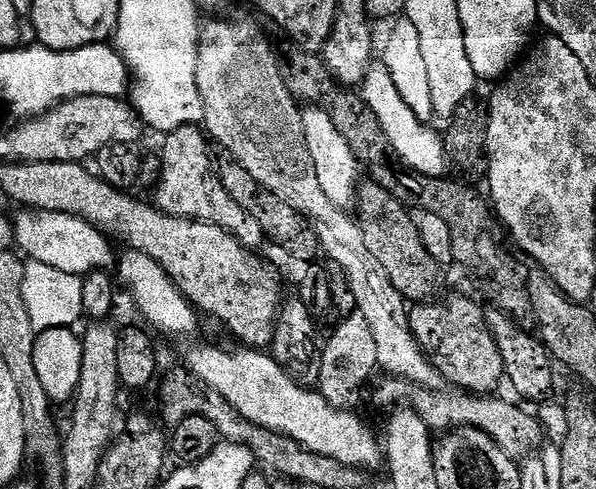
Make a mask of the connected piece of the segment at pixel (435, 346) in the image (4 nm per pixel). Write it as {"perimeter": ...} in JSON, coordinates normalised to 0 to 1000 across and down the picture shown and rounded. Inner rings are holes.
{"perimeter":[[[762,603],[743,620],[737,616],[701,616],[686,630],[688,671],[698,689],[698,697],[715,720],[721,744],[733,755],[750,785],[763,783],[763,793],[777,802],[804,812],[822,812],[831,806],[836,789],[844,789],[849,757],[846,755],[846,730],[839,730],[839,714],[826,689],[822,669],[815,663],[815,636],[802,620],[780,611],[775,603]]]}

